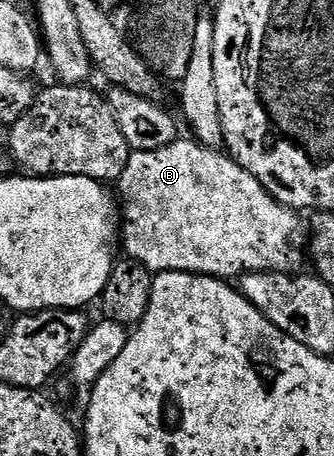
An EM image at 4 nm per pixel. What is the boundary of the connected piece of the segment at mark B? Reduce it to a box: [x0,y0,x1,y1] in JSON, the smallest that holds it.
[118,136,306,280]

